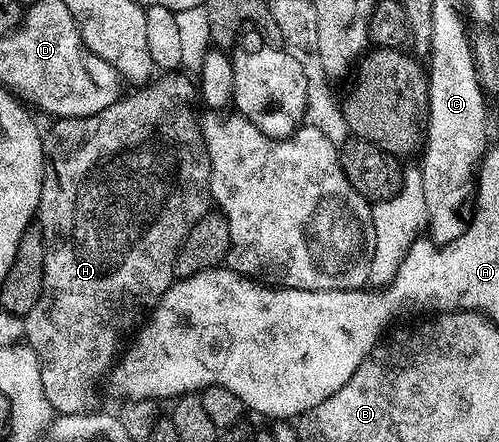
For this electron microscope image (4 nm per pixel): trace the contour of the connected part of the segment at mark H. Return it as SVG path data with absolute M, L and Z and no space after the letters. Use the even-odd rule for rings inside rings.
M162 72L149 84L130 93L134 94L127 98L126 95L119 96L112 104L108 104L108 108L104 108L104 112L96 112L83 118L57 119L53 123L55 126L50 131L45 131L42 139L44 165L36 222L42 227L44 236L44 288L40 292L40 300L36 300L36 304L24 315L24 342L33 348L40 360L40 382L44 384L48 404L58 414L84 414L91 409L90 381L101 370L111 367L123 345L122 337L126 333L129 335L143 321L147 311L159 302L162 293L175 281L174 265L178 263L178 249L184 244L192 224L199 222L212 206L210 158L206 154L206 141L202 138L200 114L194 111L194 101L197 103L200 98L195 79L186 72Z

